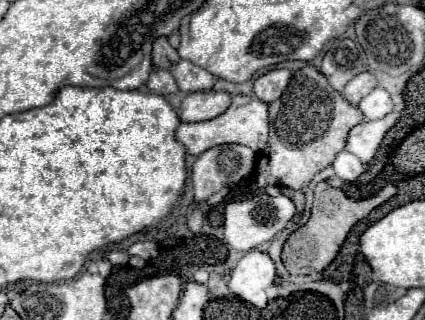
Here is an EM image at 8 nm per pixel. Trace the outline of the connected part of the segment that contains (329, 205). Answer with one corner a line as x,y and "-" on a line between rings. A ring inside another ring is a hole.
326,182
316,184
314,188
314,204
312,204
312,214
310,220
300,226
296,232
290,234
290,238
286,240
284,248
282,248
282,264
286,266
286,270
290,274
312,274
312,272
322,272
338,254
342,242
346,240
350,228
366,218
374,208
378,208
380,204
384,204
386,200
390,200
396,194
396,186
386,184
378,194
364,198
364,200
352,200
348,198
340,188
332,188

